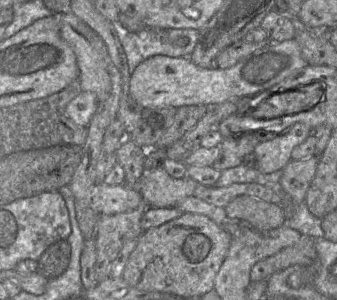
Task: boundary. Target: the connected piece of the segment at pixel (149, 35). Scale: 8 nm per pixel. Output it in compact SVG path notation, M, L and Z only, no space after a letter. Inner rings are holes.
M124 27L119 30L119 40L125 51L128 66L132 72L141 62L155 56L164 55L169 57L189 57L194 51L199 37L199 30L196 29L151 29L146 28L137 32L130 32ZM186 37L188 44L185 47L175 45L176 39Z

